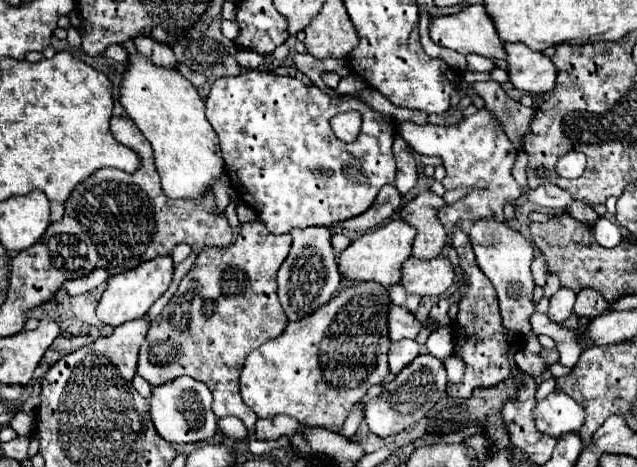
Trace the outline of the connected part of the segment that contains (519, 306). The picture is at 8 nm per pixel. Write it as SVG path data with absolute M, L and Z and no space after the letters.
M481 219L469 229L471 245L479 263L479 269L491 279L497 299L503 326L512 332L527 335L531 332L529 315L535 311L533 305L533 287L535 281L531 277L531 261L533 261L533 245L519 233L495 219Z

